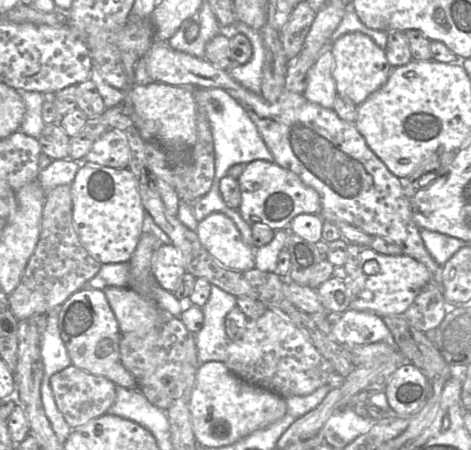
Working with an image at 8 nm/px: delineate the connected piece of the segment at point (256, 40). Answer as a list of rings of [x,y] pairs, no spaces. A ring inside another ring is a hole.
[[[236,21],[230,26],[228,37],[232,38],[233,35],[238,33],[248,37],[253,48],[253,54],[247,63],[243,65],[234,63],[231,69],[226,71],[228,71],[230,76],[244,88],[260,94],[264,61],[264,49],[261,32],[252,29],[242,22]]]

